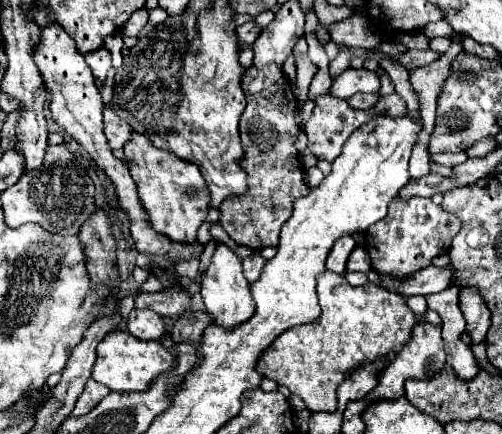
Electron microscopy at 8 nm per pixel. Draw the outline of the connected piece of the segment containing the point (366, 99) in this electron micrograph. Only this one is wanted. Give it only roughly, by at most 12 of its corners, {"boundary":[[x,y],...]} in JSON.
{"boundary":[[355,94],[349,104],[367,110],[379,100],[377,94]]}

